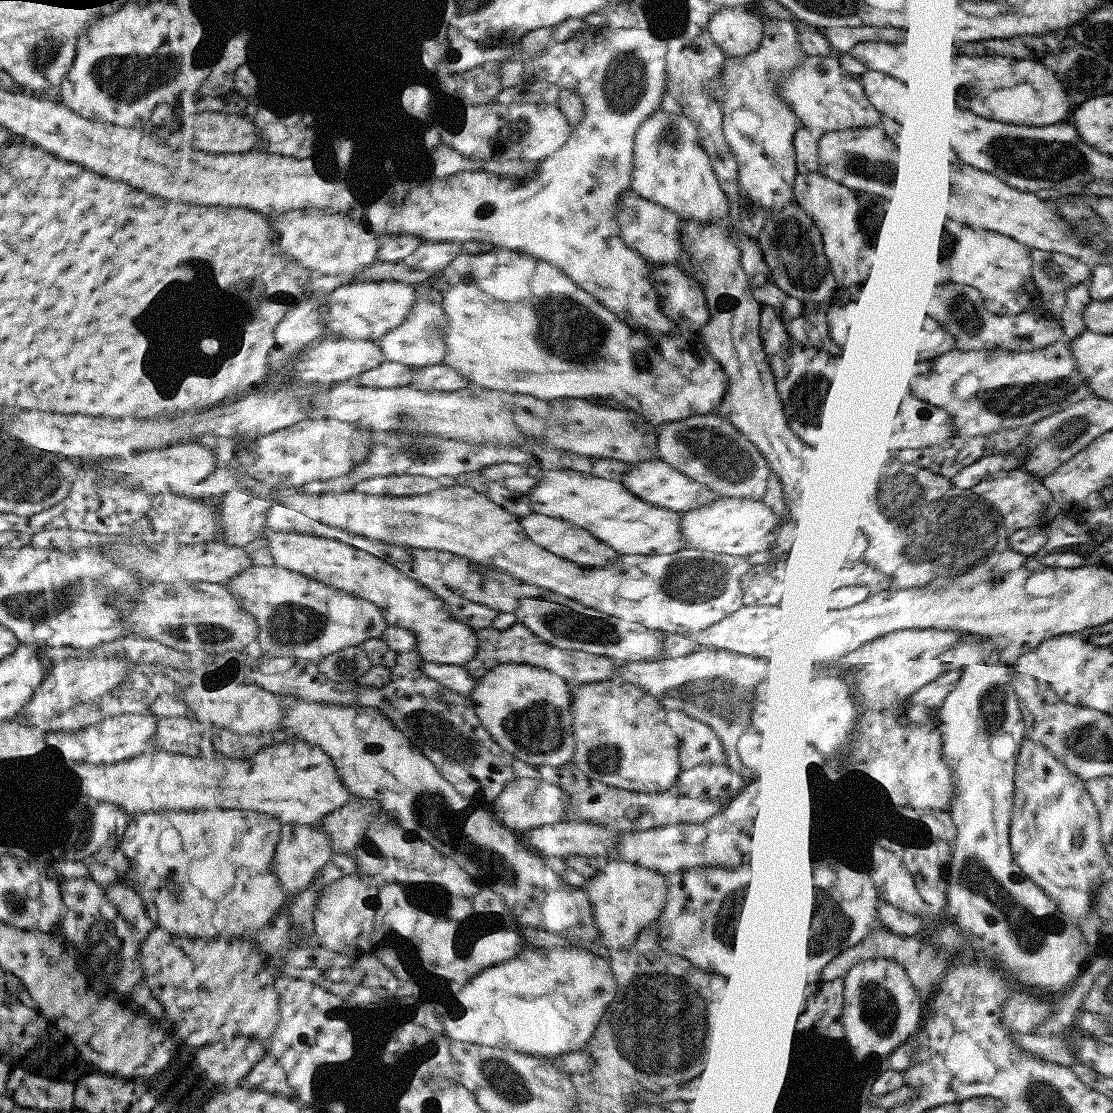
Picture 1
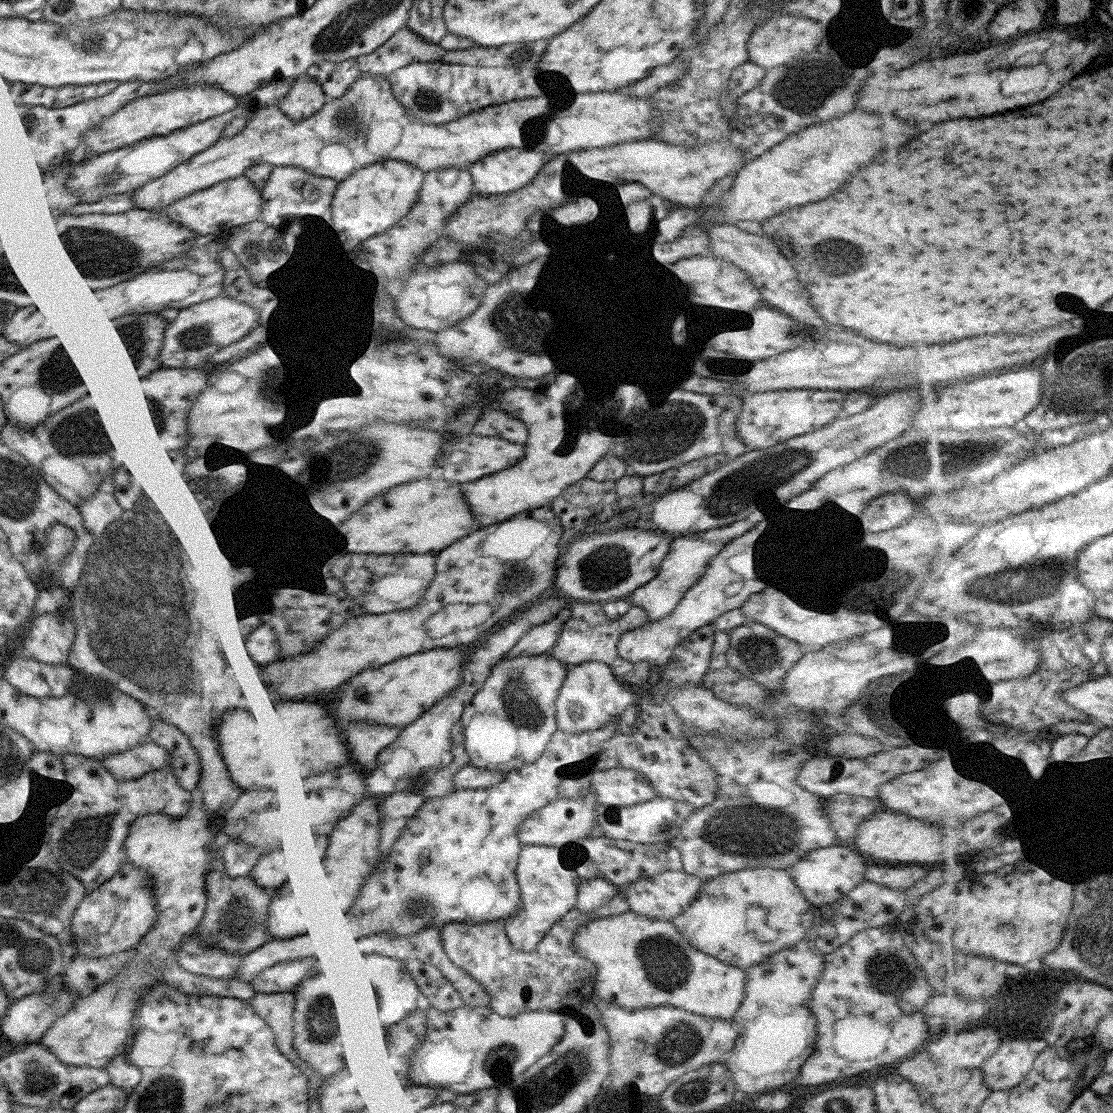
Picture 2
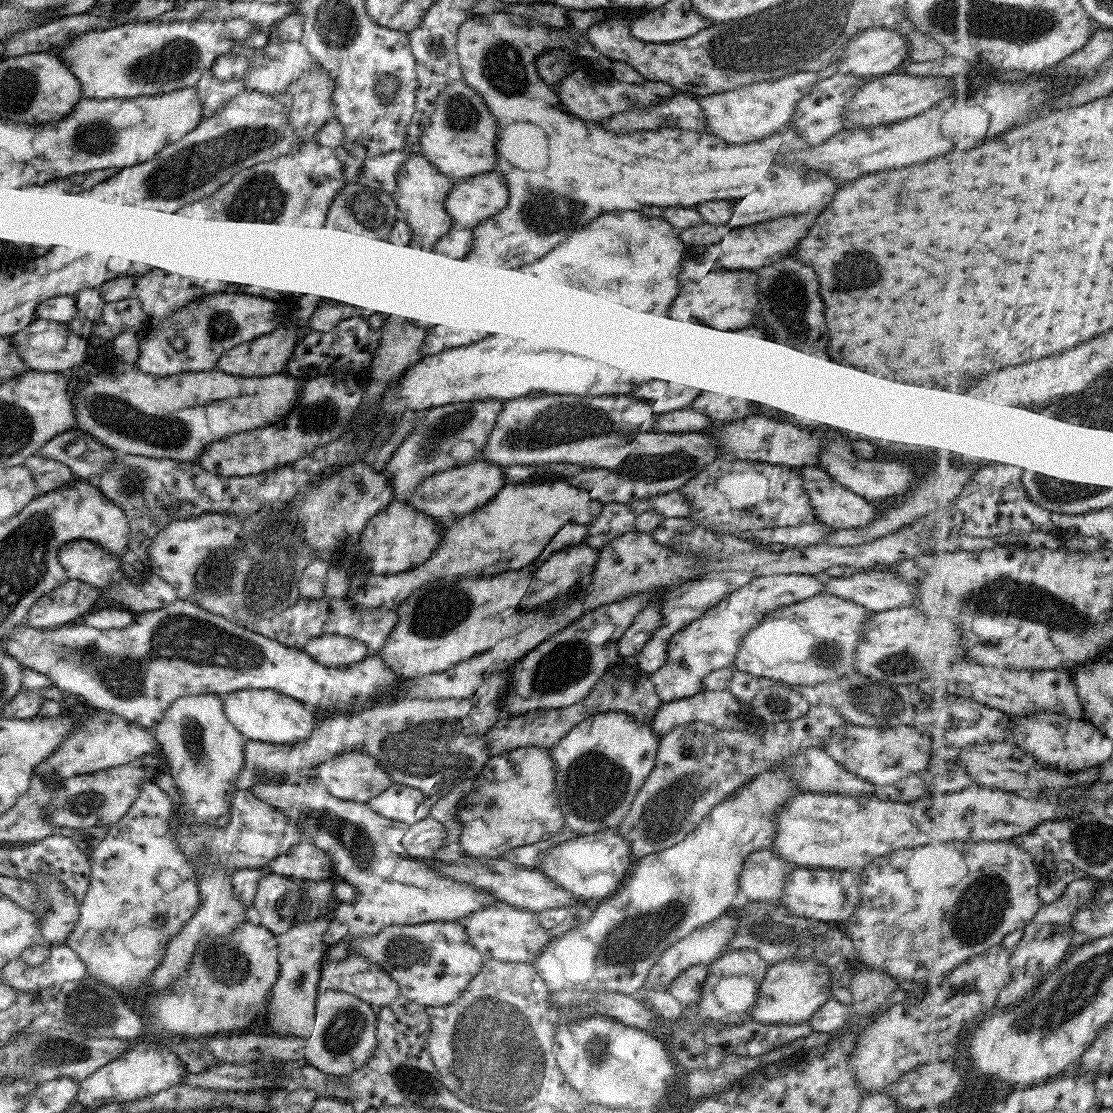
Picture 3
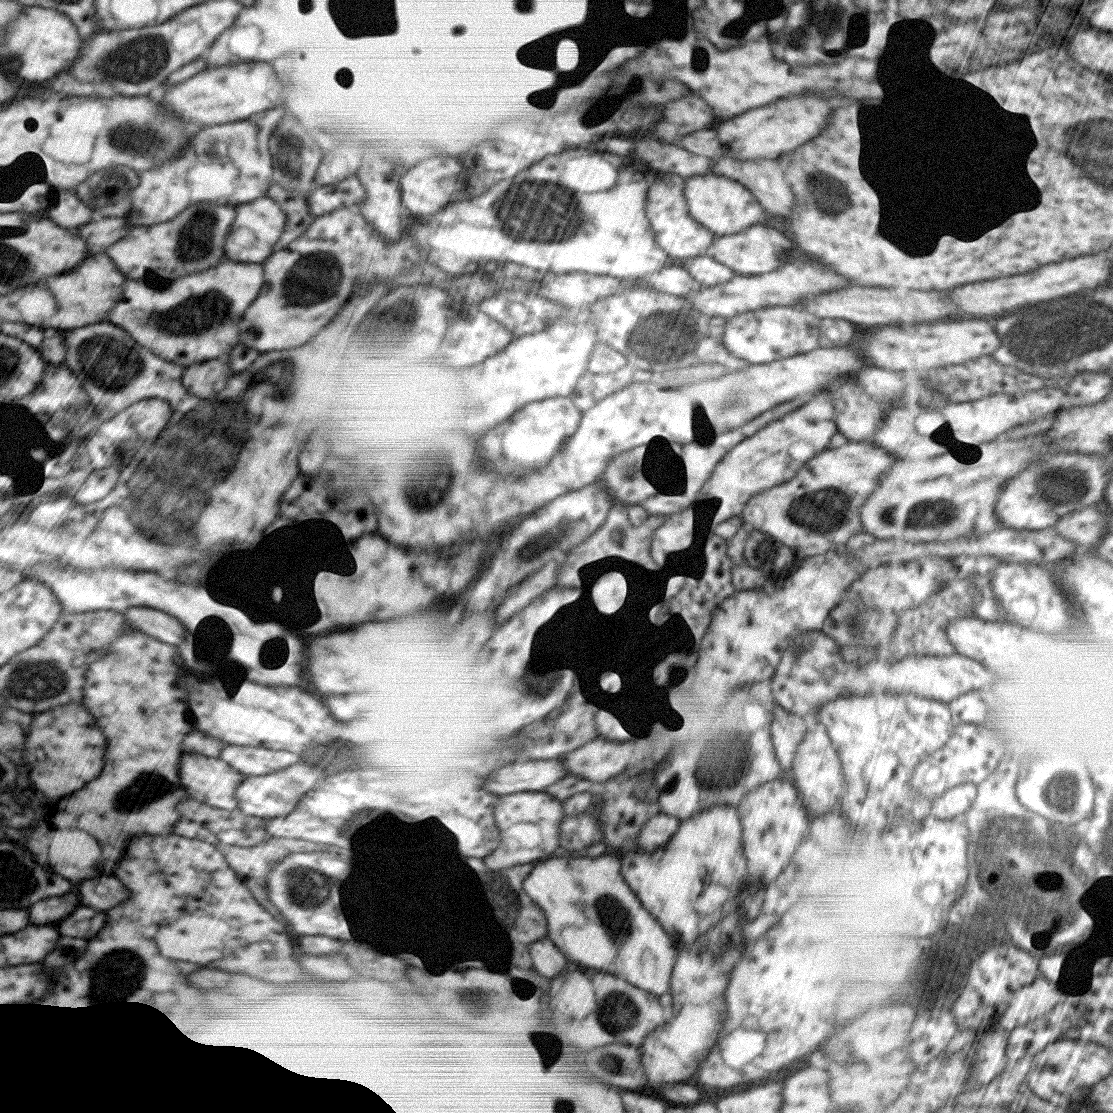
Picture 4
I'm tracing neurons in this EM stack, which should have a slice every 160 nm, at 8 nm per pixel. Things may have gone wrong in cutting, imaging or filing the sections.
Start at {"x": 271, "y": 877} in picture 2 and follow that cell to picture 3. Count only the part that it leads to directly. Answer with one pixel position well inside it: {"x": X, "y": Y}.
{"x": 307, "y": 862}

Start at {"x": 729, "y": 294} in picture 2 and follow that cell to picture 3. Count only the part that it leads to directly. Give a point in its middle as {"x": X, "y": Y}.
{"x": 723, "y": 301}

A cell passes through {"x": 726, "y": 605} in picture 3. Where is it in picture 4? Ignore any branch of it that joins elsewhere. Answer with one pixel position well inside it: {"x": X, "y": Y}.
{"x": 768, "y": 459}

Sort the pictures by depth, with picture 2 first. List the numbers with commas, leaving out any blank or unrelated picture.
2, 4, 1, 3

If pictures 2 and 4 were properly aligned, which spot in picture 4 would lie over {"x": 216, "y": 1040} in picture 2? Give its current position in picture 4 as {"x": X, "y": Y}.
{"x": 194, "y": 874}

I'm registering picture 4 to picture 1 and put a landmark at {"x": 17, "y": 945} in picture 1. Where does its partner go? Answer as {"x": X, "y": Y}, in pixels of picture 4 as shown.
{"x": 1067, "y": 824}

